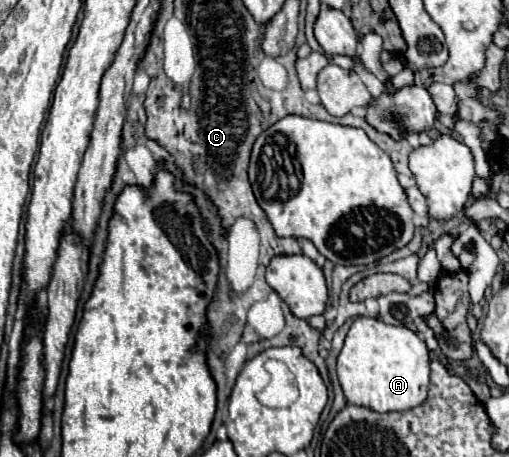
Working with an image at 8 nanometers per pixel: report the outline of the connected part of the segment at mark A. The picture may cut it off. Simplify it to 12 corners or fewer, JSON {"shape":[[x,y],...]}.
{"shape":[[356,317],[336,371],[346,401],[418,407],[430,357],[414,331]]}

